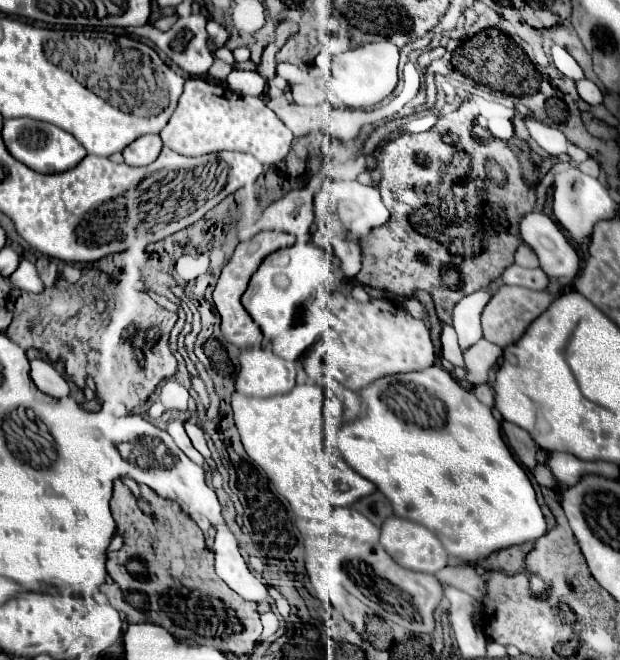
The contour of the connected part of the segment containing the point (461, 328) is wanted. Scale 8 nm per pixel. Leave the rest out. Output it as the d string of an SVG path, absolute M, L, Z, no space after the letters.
M483 289L481 293L471 293L467 297L463 297L455 309L453 309L453 323L455 323L455 331L459 335L459 347L461 351L467 351L471 345L475 345L481 339L481 325L479 325L479 315L483 309L475 309L475 299L479 303L487 303L489 301L489 293L487 289Z

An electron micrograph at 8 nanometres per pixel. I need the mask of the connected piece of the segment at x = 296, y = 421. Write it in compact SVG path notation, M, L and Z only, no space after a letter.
M295 385L291 393L275 397L247 397L235 393L231 407L247 455L263 471L269 471L277 493L287 501L297 503L311 495L333 507L349 507L377 489L371 481L357 475L341 457L341 463L337 463L337 459L325 453L323 389L319 385Z

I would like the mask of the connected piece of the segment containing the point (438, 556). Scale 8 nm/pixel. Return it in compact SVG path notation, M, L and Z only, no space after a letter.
M389 517L381 527L381 545L405 569L437 573L447 565L441 541L423 525L401 517Z

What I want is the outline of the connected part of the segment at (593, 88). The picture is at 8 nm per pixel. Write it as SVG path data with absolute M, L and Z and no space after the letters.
M581 79L581 81L577 83L577 91L579 91L581 99L587 101L589 105L601 105L601 103L603 103L603 93L601 93L599 87L597 87L593 81L589 81L589 79Z

